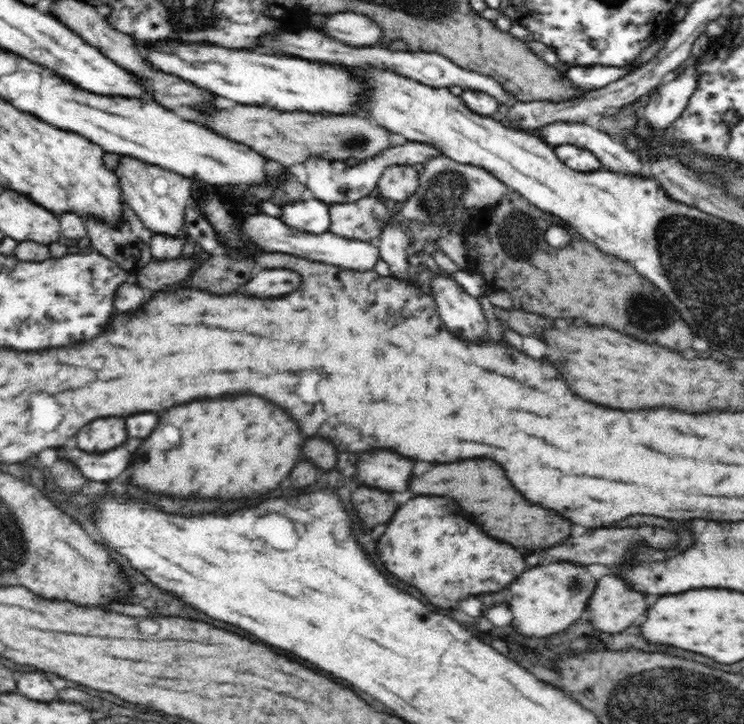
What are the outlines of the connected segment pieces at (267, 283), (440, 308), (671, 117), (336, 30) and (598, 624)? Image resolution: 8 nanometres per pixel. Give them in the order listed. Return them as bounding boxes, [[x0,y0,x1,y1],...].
[[242,269,300,296],[431,269,487,342],[644,69,698,131],[318,11,384,48],[588,576,646,634]]

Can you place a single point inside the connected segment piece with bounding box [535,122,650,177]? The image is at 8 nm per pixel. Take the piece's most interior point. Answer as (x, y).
(621, 158)

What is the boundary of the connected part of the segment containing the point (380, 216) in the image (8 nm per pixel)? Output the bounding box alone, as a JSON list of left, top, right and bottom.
[328,196,409,241]

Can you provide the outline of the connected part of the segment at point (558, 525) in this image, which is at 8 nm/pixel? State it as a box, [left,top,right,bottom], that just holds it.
[410,460,570,548]

